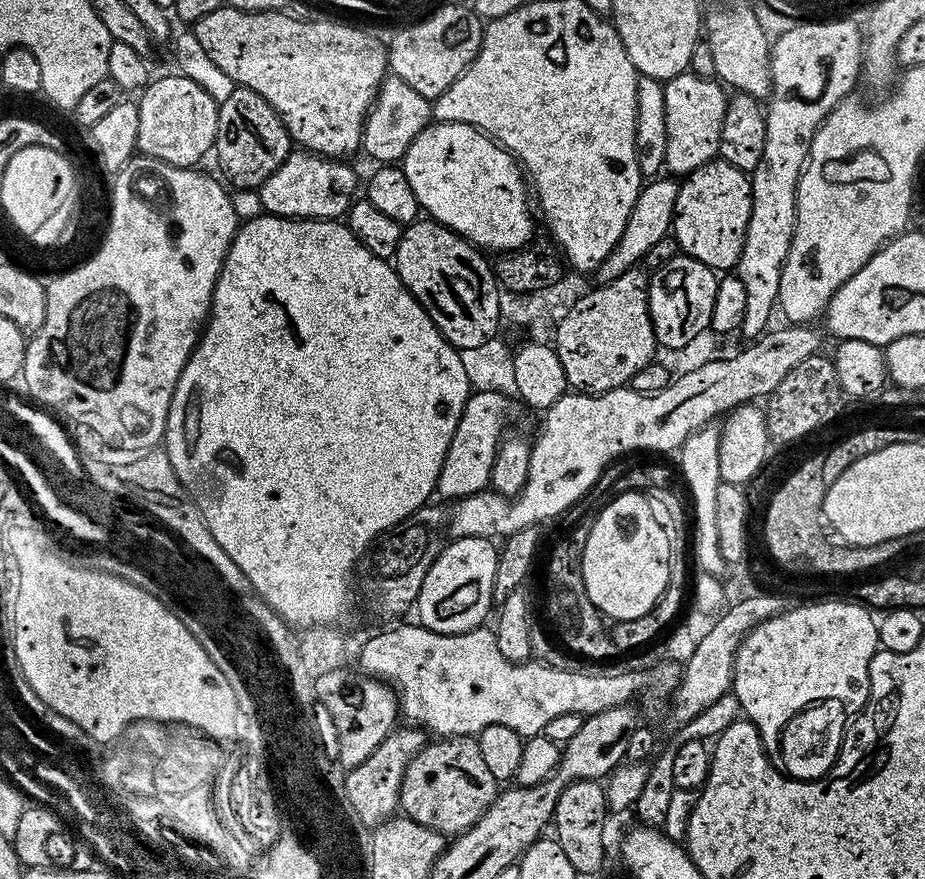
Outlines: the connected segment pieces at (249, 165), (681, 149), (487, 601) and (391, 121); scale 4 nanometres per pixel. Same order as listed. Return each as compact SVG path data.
M239 86L231 90L233 92L218 104L214 157L216 156L221 170L224 171L223 179L233 189L256 190L282 166L282 162L294 149L294 141L274 106L270 106L270 102L262 98L262 94Z
M680 72L674 78L663 81L666 94L666 158L664 168L673 177L683 178L689 176L698 166L717 159L722 138L722 118L726 114L728 96L725 89L715 79L699 76L697 72Z
M462 538L445 543L436 561L430 566L422 582L422 590L414 605L419 623L424 627L450 634L462 634L471 628L479 628L493 611L492 591L496 577L498 548L486 538Z
M389 75L380 86L380 92L368 111L364 120L364 138L362 152L377 165L396 164L403 161L406 150L410 150L410 142L422 134L422 130L433 123L432 101L428 100L418 90L413 90L402 82L402 78Z

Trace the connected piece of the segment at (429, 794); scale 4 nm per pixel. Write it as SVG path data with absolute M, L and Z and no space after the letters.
M447 736L433 741L433 744L432 741L425 743L406 766L406 774L400 787L399 811L430 830L445 836L457 836L484 816L485 810L499 795L500 782L494 778L494 774L483 761L482 750L479 749L475 737Z

